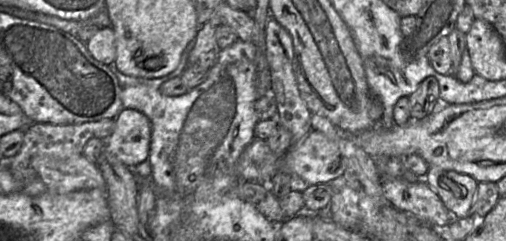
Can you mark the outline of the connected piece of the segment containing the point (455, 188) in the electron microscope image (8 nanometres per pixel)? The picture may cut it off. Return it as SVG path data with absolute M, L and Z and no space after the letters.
M430 167L425 182L437 193L455 219L466 217L477 193L478 183L469 175Z

